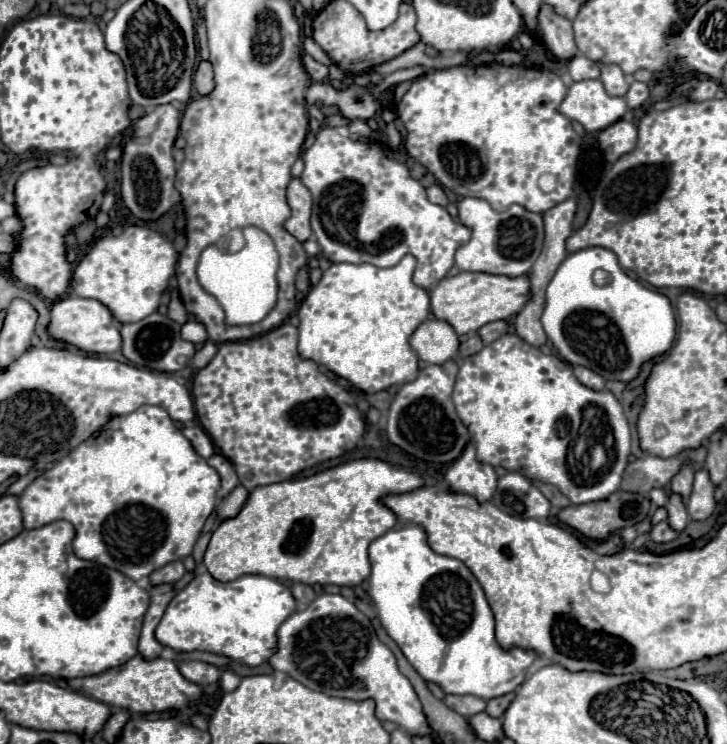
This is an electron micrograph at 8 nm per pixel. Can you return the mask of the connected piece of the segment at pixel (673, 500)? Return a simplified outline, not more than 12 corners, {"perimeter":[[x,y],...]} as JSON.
{"perimeter":[[672,493],[668,525],[676,533],[684,531],[688,513],[682,497]]}

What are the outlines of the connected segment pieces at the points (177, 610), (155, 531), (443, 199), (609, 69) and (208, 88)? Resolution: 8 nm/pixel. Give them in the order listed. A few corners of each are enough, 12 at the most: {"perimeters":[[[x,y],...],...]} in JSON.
{"perimeters":[[[276,579],[216,581],[176,593],[156,639],[258,667],[296,613]],[[168,411],[114,417],[20,495],[26,529],[140,581],[218,473]],[[438,183],[426,189],[428,199],[446,207],[448,197]],[[602,65],[600,81],[608,95],[624,97],[626,75],[618,65]],[[208,61],[198,65],[194,87],[200,97],[214,89],[212,65]]]}

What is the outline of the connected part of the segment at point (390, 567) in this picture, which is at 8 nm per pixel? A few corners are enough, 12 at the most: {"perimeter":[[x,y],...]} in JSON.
{"perimeter":[[420,525],[372,541],[367,589],[410,665],[484,701],[524,683],[480,583]]}

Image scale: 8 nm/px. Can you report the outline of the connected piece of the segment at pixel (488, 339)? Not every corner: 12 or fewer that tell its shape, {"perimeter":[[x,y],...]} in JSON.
{"perimeter":[[506,321],[484,325],[478,333],[490,345],[508,329]]}

